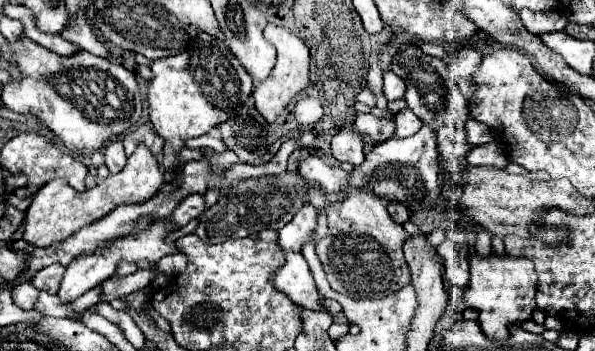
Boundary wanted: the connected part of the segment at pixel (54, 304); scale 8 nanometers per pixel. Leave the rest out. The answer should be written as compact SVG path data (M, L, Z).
M40 290L36 304L34 304L36 312L48 314L48 316L60 316L60 318L72 318L72 308L70 306L62 306L62 302L58 302L58 296L48 294L46 290Z

